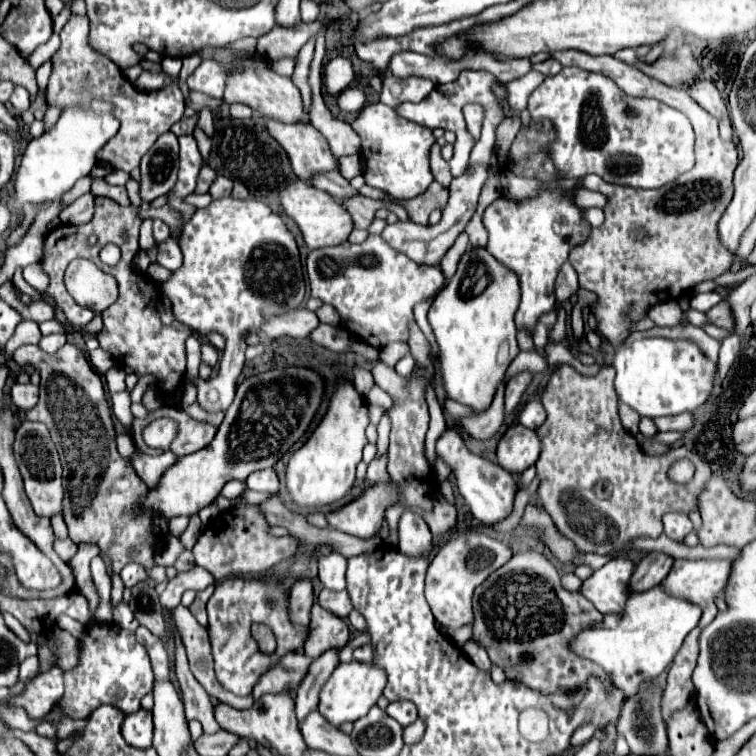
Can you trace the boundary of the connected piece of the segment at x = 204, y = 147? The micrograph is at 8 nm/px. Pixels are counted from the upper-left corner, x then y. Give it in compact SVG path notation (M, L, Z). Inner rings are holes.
M198 126L195 127L193 136L197 141L199 151L203 157L203 164L206 164L211 151L212 140Z

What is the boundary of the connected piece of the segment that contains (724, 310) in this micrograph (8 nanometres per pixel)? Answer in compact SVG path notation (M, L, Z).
M723 299L721 303L717 303L711 311L707 311L707 317L709 317L709 323L713 323L713 325L717 325L717 327L723 327L723 329L727 329L727 331L733 331L733 329L735 329L731 305L725 303L725 299Z

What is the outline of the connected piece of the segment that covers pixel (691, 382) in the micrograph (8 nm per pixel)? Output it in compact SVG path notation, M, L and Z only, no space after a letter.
M639 339L631 347L619 347L613 365L617 369L615 391L619 399L633 407L641 417L651 419L695 411L709 399L717 377L717 365L689 339Z

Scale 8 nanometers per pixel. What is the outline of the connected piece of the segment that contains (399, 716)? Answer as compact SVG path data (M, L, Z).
M409 701L389 703L387 713L389 713L395 721L399 721L403 727L411 725L411 723L417 719L417 707L413 707L413 703L409 703Z

